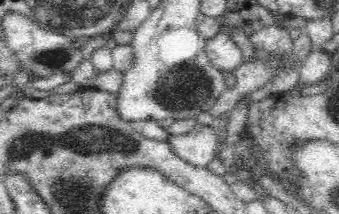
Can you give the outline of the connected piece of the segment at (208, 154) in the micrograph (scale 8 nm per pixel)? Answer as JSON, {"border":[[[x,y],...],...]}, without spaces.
{"border":[[[196,122],[184,133],[169,134],[166,142],[178,159],[192,167],[204,169],[220,149],[217,133],[214,127]]]}

